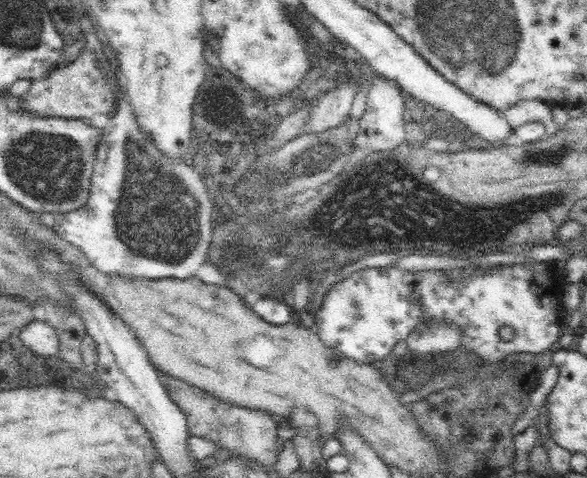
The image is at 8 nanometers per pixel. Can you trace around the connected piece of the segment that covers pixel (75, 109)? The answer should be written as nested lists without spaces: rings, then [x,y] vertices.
[[[83,49],[81,55],[64,68],[58,68],[44,79],[32,80],[27,95],[21,95],[23,110],[33,112],[37,116],[55,116],[90,121],[94,115],[111,115],[117,104],[113,93],[95,62],[97,55],[91,49]]]

